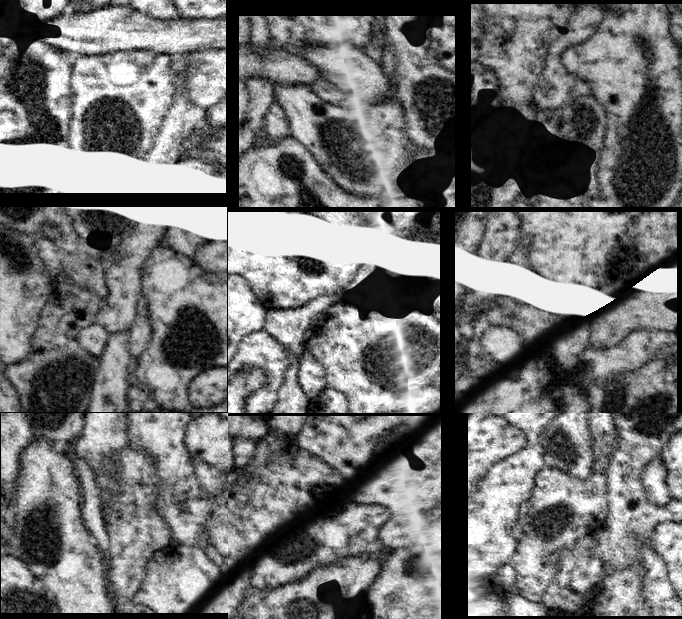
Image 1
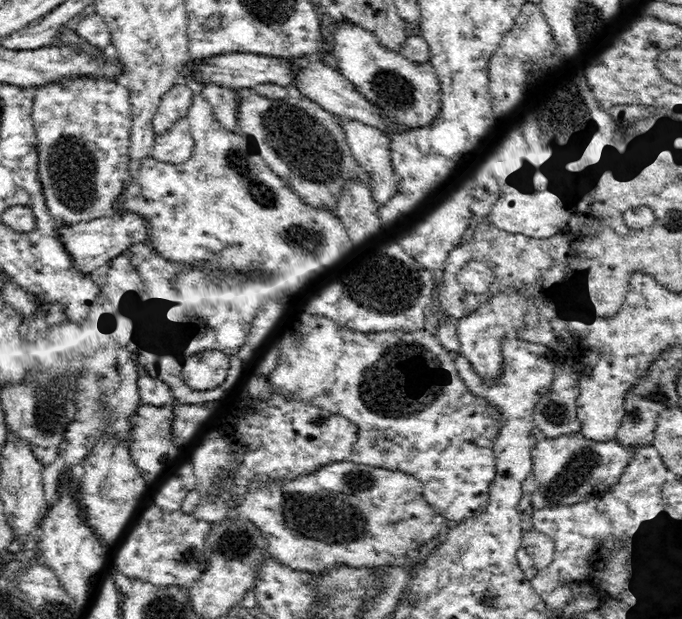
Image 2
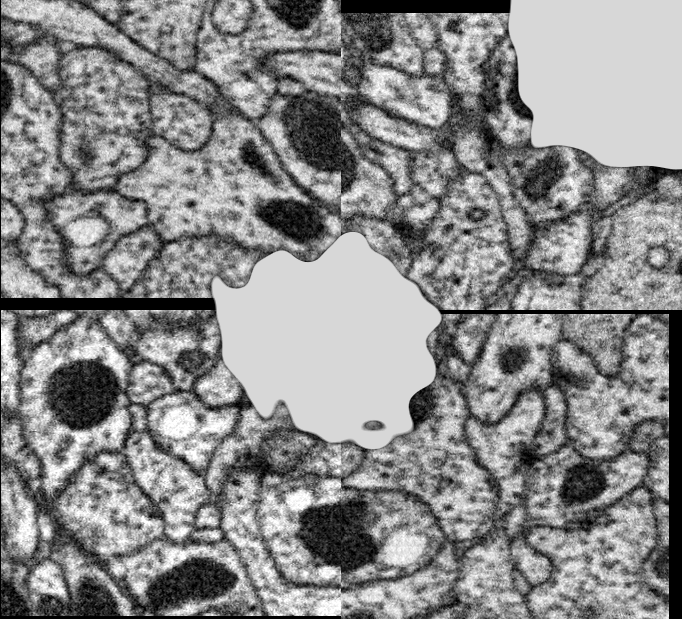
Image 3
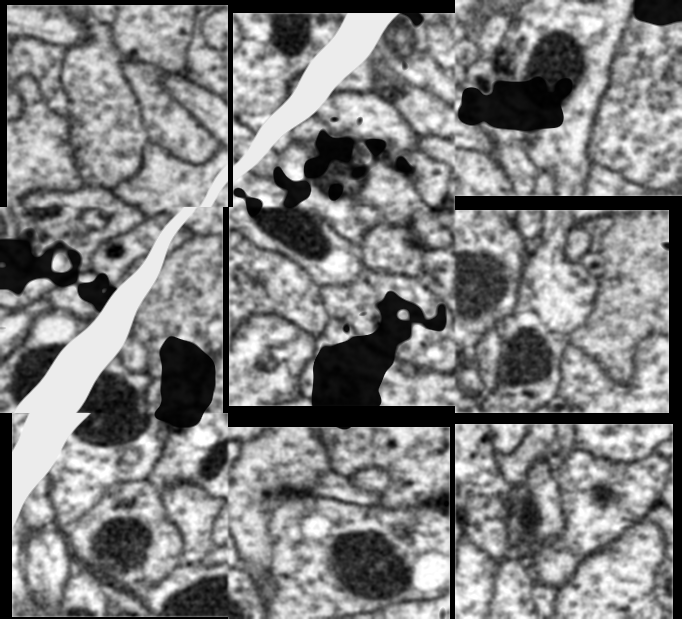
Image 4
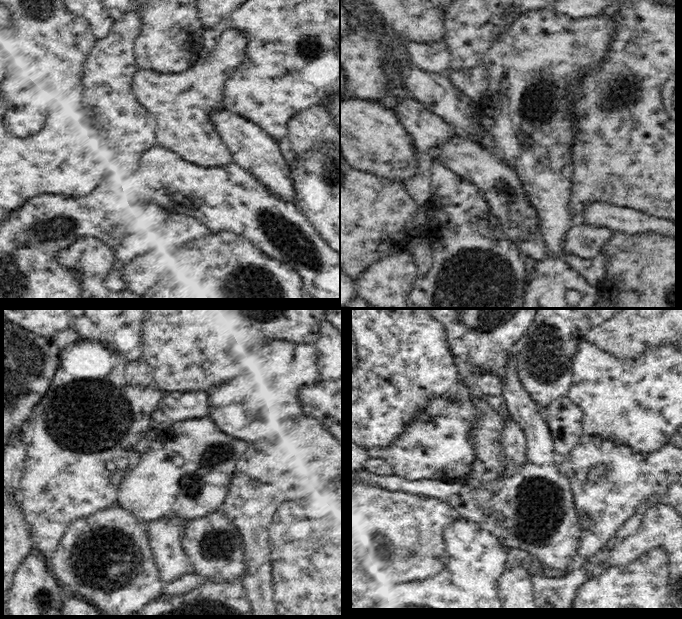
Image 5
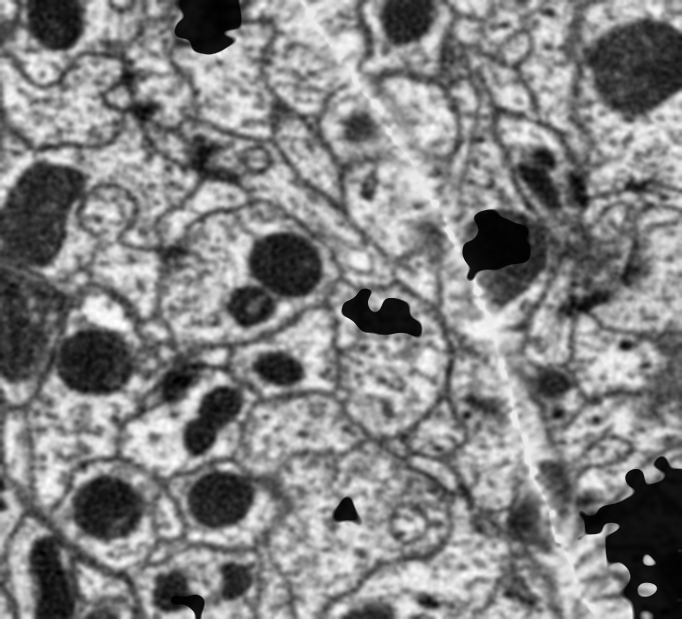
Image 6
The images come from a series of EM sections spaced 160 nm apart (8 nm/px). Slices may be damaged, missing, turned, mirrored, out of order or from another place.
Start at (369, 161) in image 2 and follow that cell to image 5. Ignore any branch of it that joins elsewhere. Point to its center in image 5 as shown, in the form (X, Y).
(419, 188)

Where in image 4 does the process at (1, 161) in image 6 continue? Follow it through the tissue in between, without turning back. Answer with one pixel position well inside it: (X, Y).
(49, 218)

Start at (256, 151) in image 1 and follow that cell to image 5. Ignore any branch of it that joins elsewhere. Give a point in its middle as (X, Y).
(229, 198)

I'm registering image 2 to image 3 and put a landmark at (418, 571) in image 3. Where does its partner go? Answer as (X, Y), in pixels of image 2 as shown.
(427, 550)

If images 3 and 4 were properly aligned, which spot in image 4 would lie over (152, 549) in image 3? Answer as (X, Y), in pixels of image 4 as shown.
(177, 559)

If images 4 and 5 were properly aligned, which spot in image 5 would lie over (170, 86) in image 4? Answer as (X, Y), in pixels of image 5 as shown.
(180, 91)

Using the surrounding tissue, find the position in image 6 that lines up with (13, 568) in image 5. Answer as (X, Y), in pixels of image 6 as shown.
(13, 509)

